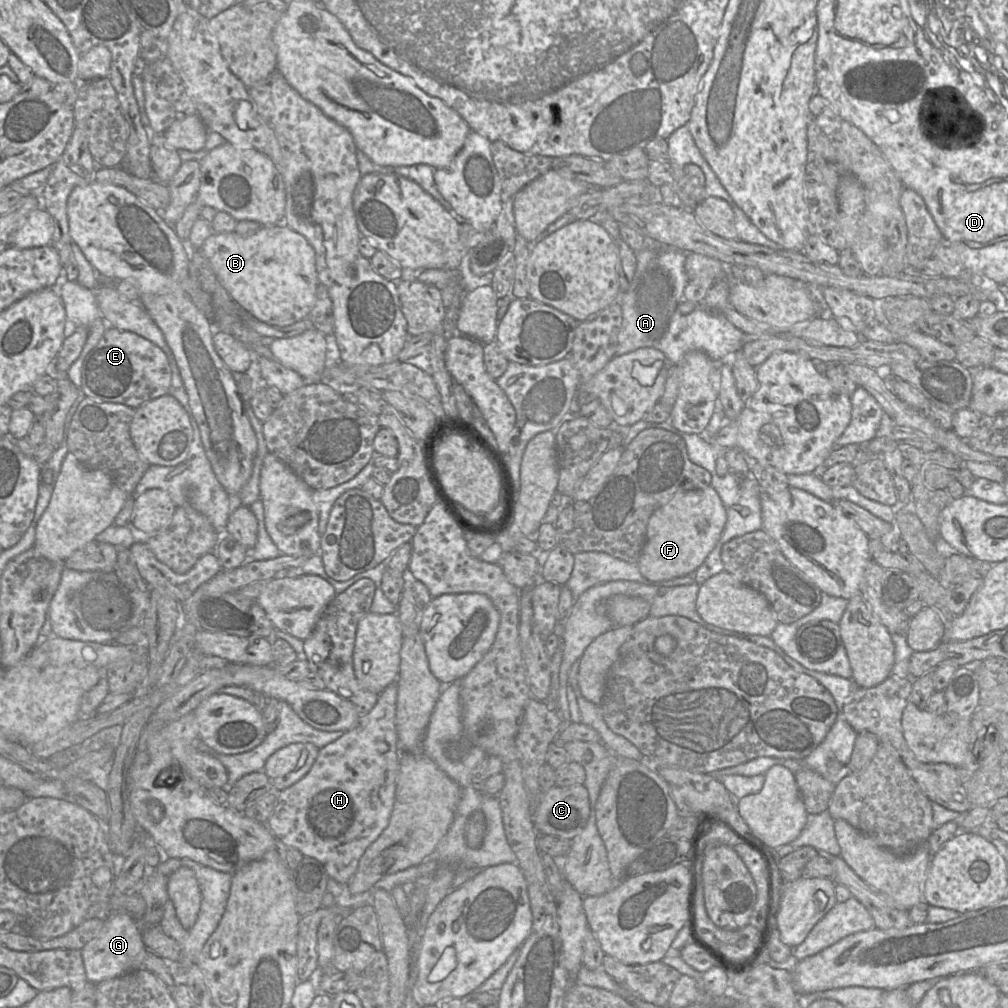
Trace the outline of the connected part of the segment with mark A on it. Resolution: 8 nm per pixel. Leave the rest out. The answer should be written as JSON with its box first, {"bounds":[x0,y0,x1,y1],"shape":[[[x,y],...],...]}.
{"bounds":[616,235,763,365],"shape":[[[646,235],[645,248],[635,252],[636,267],[628,290],[619,296],[622,308],[623,321],[618,335],[616,356],[637,350],[639,348],[655,348],[667,357],[671,365],[679,364],[682,358],[692,350],[705,352],[714,362],[727,361],[734,353],[740,350],[749,341],[756,340],[763,335],[747,335],[730,323],[720,312],[714,308],[698,307],[689,314],[682,314],[678,305],[683,302],[684,290],[688,283],[685,270],[687,252],[673,246],[663,246]]]}

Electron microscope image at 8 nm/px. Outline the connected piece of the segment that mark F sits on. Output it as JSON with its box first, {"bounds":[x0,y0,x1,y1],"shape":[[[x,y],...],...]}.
{"bounds":[636,486,726,582],"shape":[[[712,486],[677,492],[648,521],[646,543],[636,563],[640,573],[651,582],[661,582],[695,572],[717,545],[726,521],[726,507]]]}

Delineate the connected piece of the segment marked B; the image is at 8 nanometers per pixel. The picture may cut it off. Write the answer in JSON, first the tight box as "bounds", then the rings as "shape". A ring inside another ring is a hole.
{"bounds":[201,225,319,325],"shape":[[[287,225],[262,226],[249,236],[235,232],[214,233],[204,241],[201,251],[232,299],[252,317],[267,325],[292,325],[305,319],[314,306],[319,286],[315,250],[303,235]]]}

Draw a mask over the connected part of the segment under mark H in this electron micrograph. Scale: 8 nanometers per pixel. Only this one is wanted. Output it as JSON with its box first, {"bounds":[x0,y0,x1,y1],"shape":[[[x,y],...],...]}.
{"bounds":[267,683,400,886],"shape":[[[397,683],[389,684],[375,706],[358,723],[334,742],[319,748],[309,772],[294,785],[278,793],[277,804],[267,827],[278,841],[299,850],[303,856],[318,860],[328,875],[347,886],[365,850],[389,824],[395,801],[400,749],[396,730]]]}

